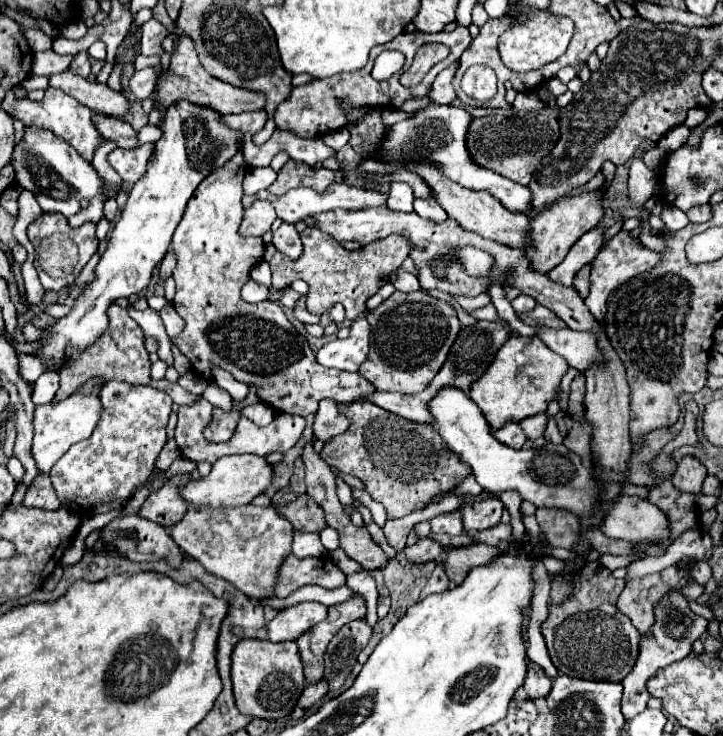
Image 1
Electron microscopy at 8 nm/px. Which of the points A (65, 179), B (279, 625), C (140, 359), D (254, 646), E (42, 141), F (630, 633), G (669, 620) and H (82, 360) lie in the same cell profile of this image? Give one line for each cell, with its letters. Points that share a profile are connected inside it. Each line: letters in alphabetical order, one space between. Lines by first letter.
A E
B
C H
D
F
G

